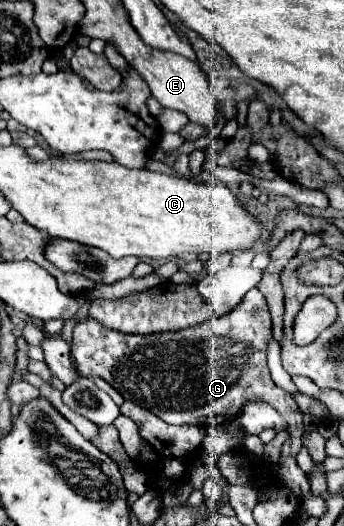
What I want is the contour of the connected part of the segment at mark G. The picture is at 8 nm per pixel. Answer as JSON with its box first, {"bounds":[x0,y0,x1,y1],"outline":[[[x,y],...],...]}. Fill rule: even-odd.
{"bounds":[72,289,304,457],"outline":[[[250,289],[246,293],[246,299],[242,299],[242,303],[222,319],[212,319],[208,323],[186,327],[180,331],[152,333],[152,335],[124,335],[106,329],[102,323],[88,317],[74,327],[72,361],[82,377],[102,377],[124,399],[138,403],[140,407],[146,407],[162,421],[172,425],[188,423],[188,425],[198,425],[202,429],[214,425],[226,425],[232,421],[234,415],[240,413],[246,401],[270,403],[274,409],[278,409],[282,415],[288,417],[288,431],[292,435],[286,441],[286,445],[282,445],[281,455],[296,457],[298,451],[302,449],[300,437],[304,433],[304,423],[302,417],[298,415],[298,407],[290,397],[290,393],[276,387],[266,367],[266,343],[270,339],[270,333],[272,333],[272,321],[266,307],[266,299],[258,289]]]}

